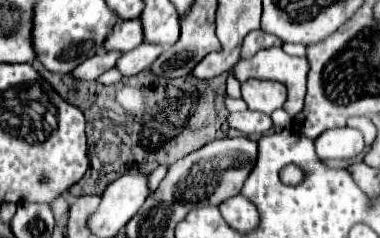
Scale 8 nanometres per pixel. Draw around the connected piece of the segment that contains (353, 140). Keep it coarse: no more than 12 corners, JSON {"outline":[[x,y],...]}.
{"outline":[[356,128],[326,130],[314,140],[320,160],[362,152]]}

